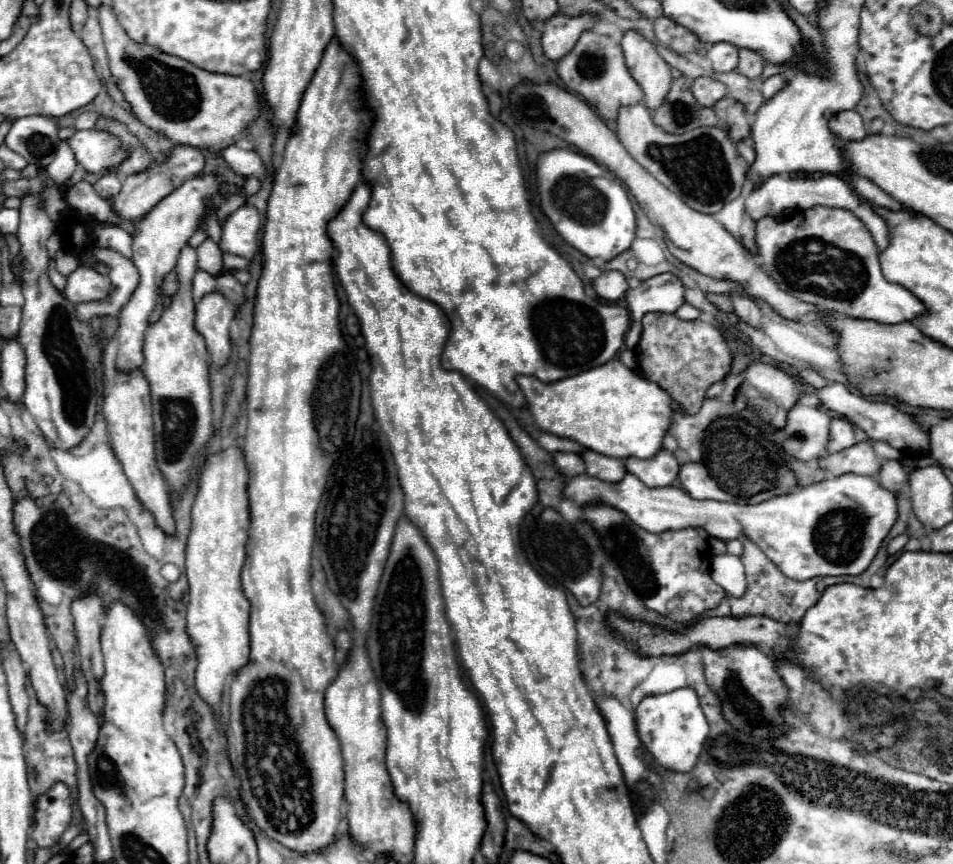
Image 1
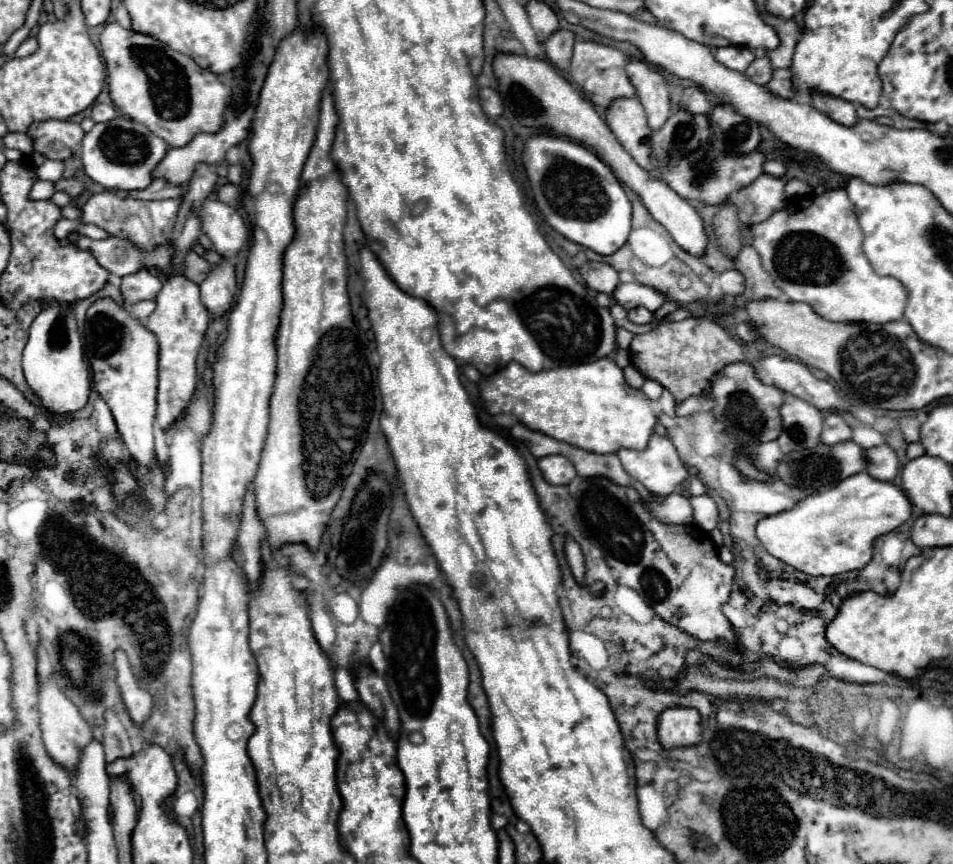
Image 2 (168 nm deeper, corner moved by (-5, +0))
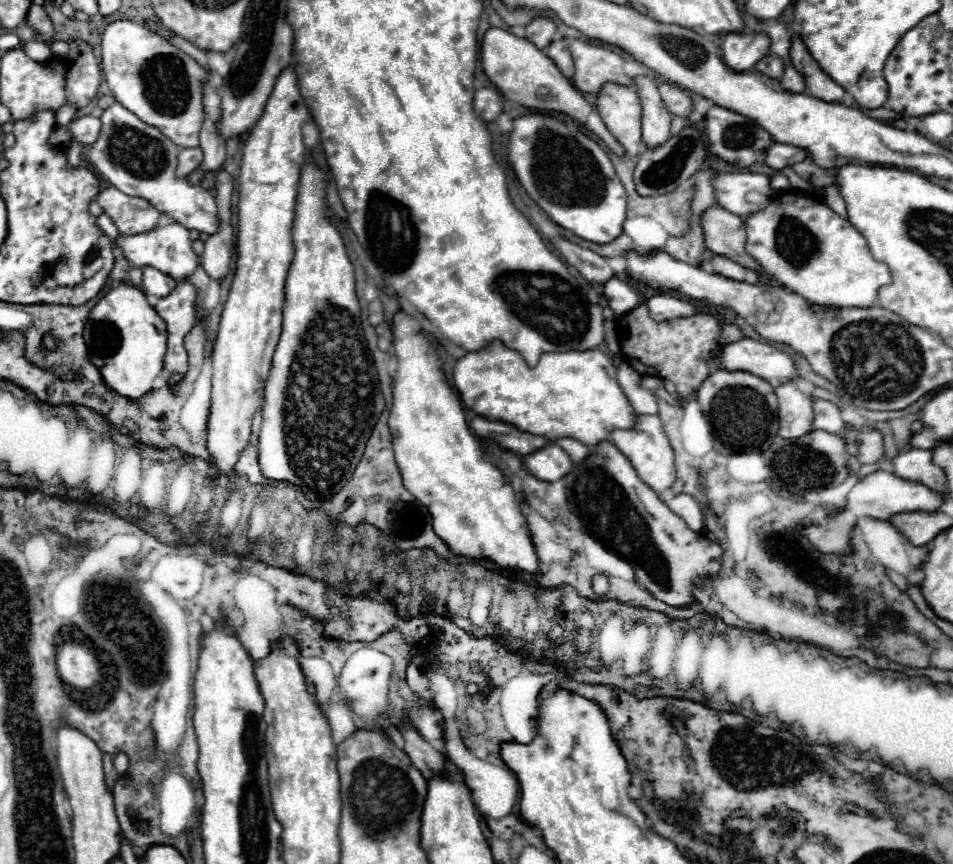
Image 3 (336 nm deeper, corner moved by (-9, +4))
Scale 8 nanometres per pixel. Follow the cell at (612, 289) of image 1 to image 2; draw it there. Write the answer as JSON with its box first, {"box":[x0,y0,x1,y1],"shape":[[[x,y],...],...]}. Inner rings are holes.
{"box":[580,263,620,295],"shape":[[[586,263],[580,269],[580,275],[588,287],[592,287],[598,293],[606,293],[606,295],[612,295],[620,283],[618,271],[606,263]]]}

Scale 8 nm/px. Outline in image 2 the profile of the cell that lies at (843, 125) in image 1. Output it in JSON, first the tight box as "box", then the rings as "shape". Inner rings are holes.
{"box":[812,93,858,127],"shape":[[[812,93],[812,105],[840,125],[852,127],[854,123],[858,123],[856,107],[844,99],[836,99],[836,97],[822,95],[822,93]]]}

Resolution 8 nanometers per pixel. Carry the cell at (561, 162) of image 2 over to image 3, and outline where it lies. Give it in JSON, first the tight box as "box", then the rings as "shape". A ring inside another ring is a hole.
{"box":[508,111,626,243],"shape":[[[530,111],[514,119],[508,157],[524,191],[560,227],[594,243],[610,243],[622,233],[626,219],[624,187],[604,149],[576,125],[550,113]]]}

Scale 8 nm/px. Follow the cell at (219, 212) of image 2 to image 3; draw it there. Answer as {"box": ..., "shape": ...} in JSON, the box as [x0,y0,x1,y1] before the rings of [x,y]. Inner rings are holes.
{"box":[90,103,218,235],"shape":[[[114,103],[102,113],[102,131],[90,149],[90,163],[96,167],[100,177],[122,193],[150,201],[150,205],[160,213],[170,215],[186,229],[212,235],[218,229],[214,197],[200,185],[192,185],[188,179],[178,179],[178,153],[180,149],[156,127],[142,123],[134,113],[124,109],[120,103]]]}

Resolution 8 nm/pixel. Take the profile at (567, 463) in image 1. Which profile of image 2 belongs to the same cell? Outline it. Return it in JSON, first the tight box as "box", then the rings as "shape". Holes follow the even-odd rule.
{"box":[538,455,574,485],"shape":[[[548,455],[538,461],[538,467],[544,475],[544,479],[552,485],[568,485],[574,477],[574,465],[564,455]]]}

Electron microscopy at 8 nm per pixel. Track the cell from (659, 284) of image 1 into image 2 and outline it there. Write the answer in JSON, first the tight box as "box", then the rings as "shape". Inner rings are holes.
{"box":[614,283,668,311],"shape":[[[620,283],[614,291],[614,297],[624,309],[646,307],[648,311],[658,311],[668,301],[666,293],[642,283]]]}

